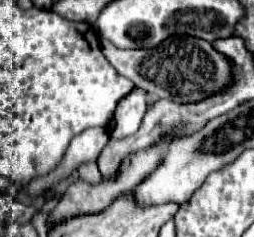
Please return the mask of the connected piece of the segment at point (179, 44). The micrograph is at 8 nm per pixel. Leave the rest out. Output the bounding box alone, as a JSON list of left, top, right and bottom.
[100,36,232,102]

